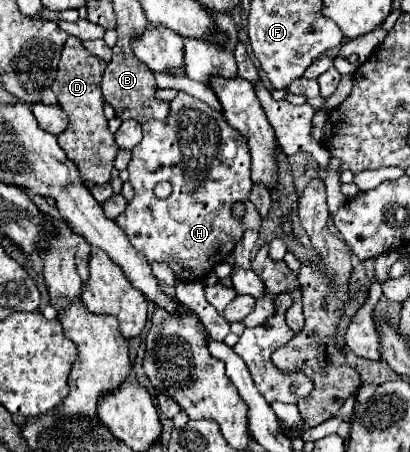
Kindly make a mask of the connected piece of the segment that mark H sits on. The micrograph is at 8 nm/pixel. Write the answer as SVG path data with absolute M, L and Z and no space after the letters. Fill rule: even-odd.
M178 90L176 98L170 102L170 114L164 122L144 122L144 138L132 148L132 160L128 164L130 184L134 188L134 198L126 210L116 218L116 224L126 232L130 244L146 256L146 260L168 264L178 278L178 282L202 282L226 256L230 256L240 242L246 228L260 230L262 218L256 214L256 206L248 200L252 180L250 180L250 150L246 138L228 126L222 112L210 108L208 104L192 98L190 94ZM158 182L170 182L172 194L166 200L154 196L154 186ZM234 202L246 204L244 222L236 222L230 208Z

